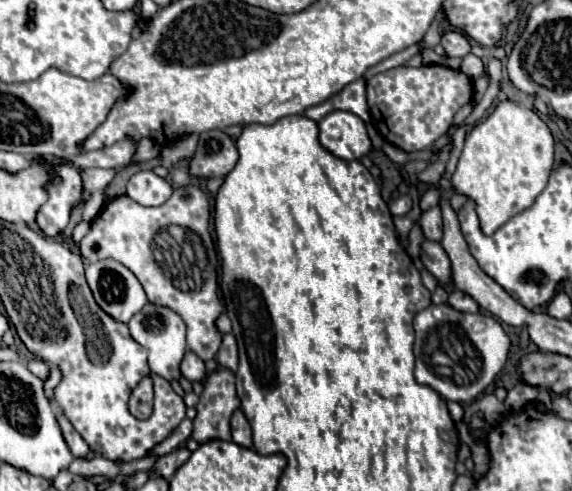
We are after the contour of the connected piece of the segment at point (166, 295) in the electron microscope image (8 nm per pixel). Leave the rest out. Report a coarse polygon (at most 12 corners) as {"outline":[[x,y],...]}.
{"outline":[[197,186],[157,208],[109,200],[81,240],[115,258],[187,346],[221,346],[211,206]]}

